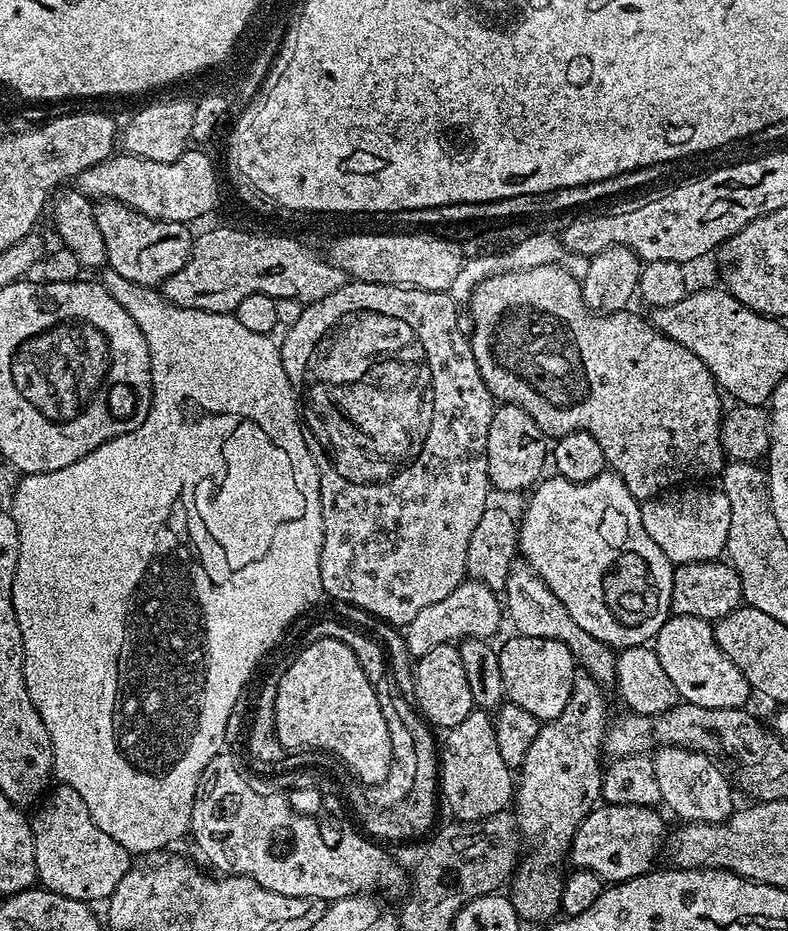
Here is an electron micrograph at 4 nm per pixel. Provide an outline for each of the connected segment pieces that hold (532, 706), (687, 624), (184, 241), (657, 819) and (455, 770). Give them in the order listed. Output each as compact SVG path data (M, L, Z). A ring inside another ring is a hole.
M519 634L513 635L513 640L508 640L504 645L499 645L498 655L500 658L500 674L504 683L505 697L511 703L522 706L522 710L530 710L534 718L541 722L547 722L558 718L562 714L566 702L570 702L572 687L578 675L578 665L572 656L568 645L560 640L554 640L551 636L526 637Z
M669 615L662 630L658 630L654 651L658 662L662 662L662 670L666 670L670 682L674 682L681 701L707 708L743 708L749 703L750 689L746 678L718 646L709 621L693 616Z
M101 199L95 205L96 222L98 224L98 231L102 234L102 242L106 244L106 258L108 259L107 267L113 268L118 274L122 274L122 278L126 278L131 284L142 284L145 286L160 286L164 281L170 279L174 274L178 274L178 270L182 270L182 266L188 260L188 255L192 253L192 241L194 239L193 233L188 233L190 230L188 224L179 224L178 222L170 222L169 220L155 220L146 214L142 214L138 210L134 210L130 206L126 206L117 200Z
M605 804L593 808L591 814L584 819L584 824L572 839L570 860L577 869L598 874L605 882L619 882L633 880L653 871L656 859L660 856L660 847L664 844L664 820L656 813L655 807L646 804Z
M473 710L458 722L458 726L447 729L443 733L444 745L438 751L438 788L442 800L448 803L455 819L460 822L479 822L489 820L491 816L501 815L504 807L511 805L514 800L514 772L502 762L502 753L498 751L496 735L492 729L493 717L484 710Z

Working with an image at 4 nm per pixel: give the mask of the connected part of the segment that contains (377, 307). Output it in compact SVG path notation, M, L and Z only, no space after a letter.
M345 282L338 290L326 294L326 298L304 304L298 320L287 325L284 341L279 341L282 370L290 378L292 392L300 409L302 427L306 433L306 446L318 466L320 474L320 509L322 510L322 554L320 577L327 595L353 604L364 612L384 620L388 626L405 626L420 610L436 602L442 602L459 584L466 580L466 546L470 534L478 526L484 509L489 507L488 463L486 462L486 434L490 430L490 418L494 411L494 398L482 382L472 358L469 341L460 333L456 321L456 304L447 291L427 292L417 288L399 288L389 284Z

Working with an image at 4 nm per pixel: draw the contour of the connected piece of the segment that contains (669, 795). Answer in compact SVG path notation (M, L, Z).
M660 746L655 751L656 757L651 757L650 763L658 782L663 807L681 816L681 821L693 824L721 824L732 815L732 788L709 753L671 746Z

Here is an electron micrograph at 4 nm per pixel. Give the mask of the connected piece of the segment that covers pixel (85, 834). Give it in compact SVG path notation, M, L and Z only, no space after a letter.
M59 783L55 785L39 805L40 810L32 818L32 836L35 842L35 866L39 883L49 892L62 894L64 897L74 898L84 903L105 901L113 894L113 890L122 880L132 865L132 854L115 842L104 830L98 828L90 816L86 802L78 790Z

